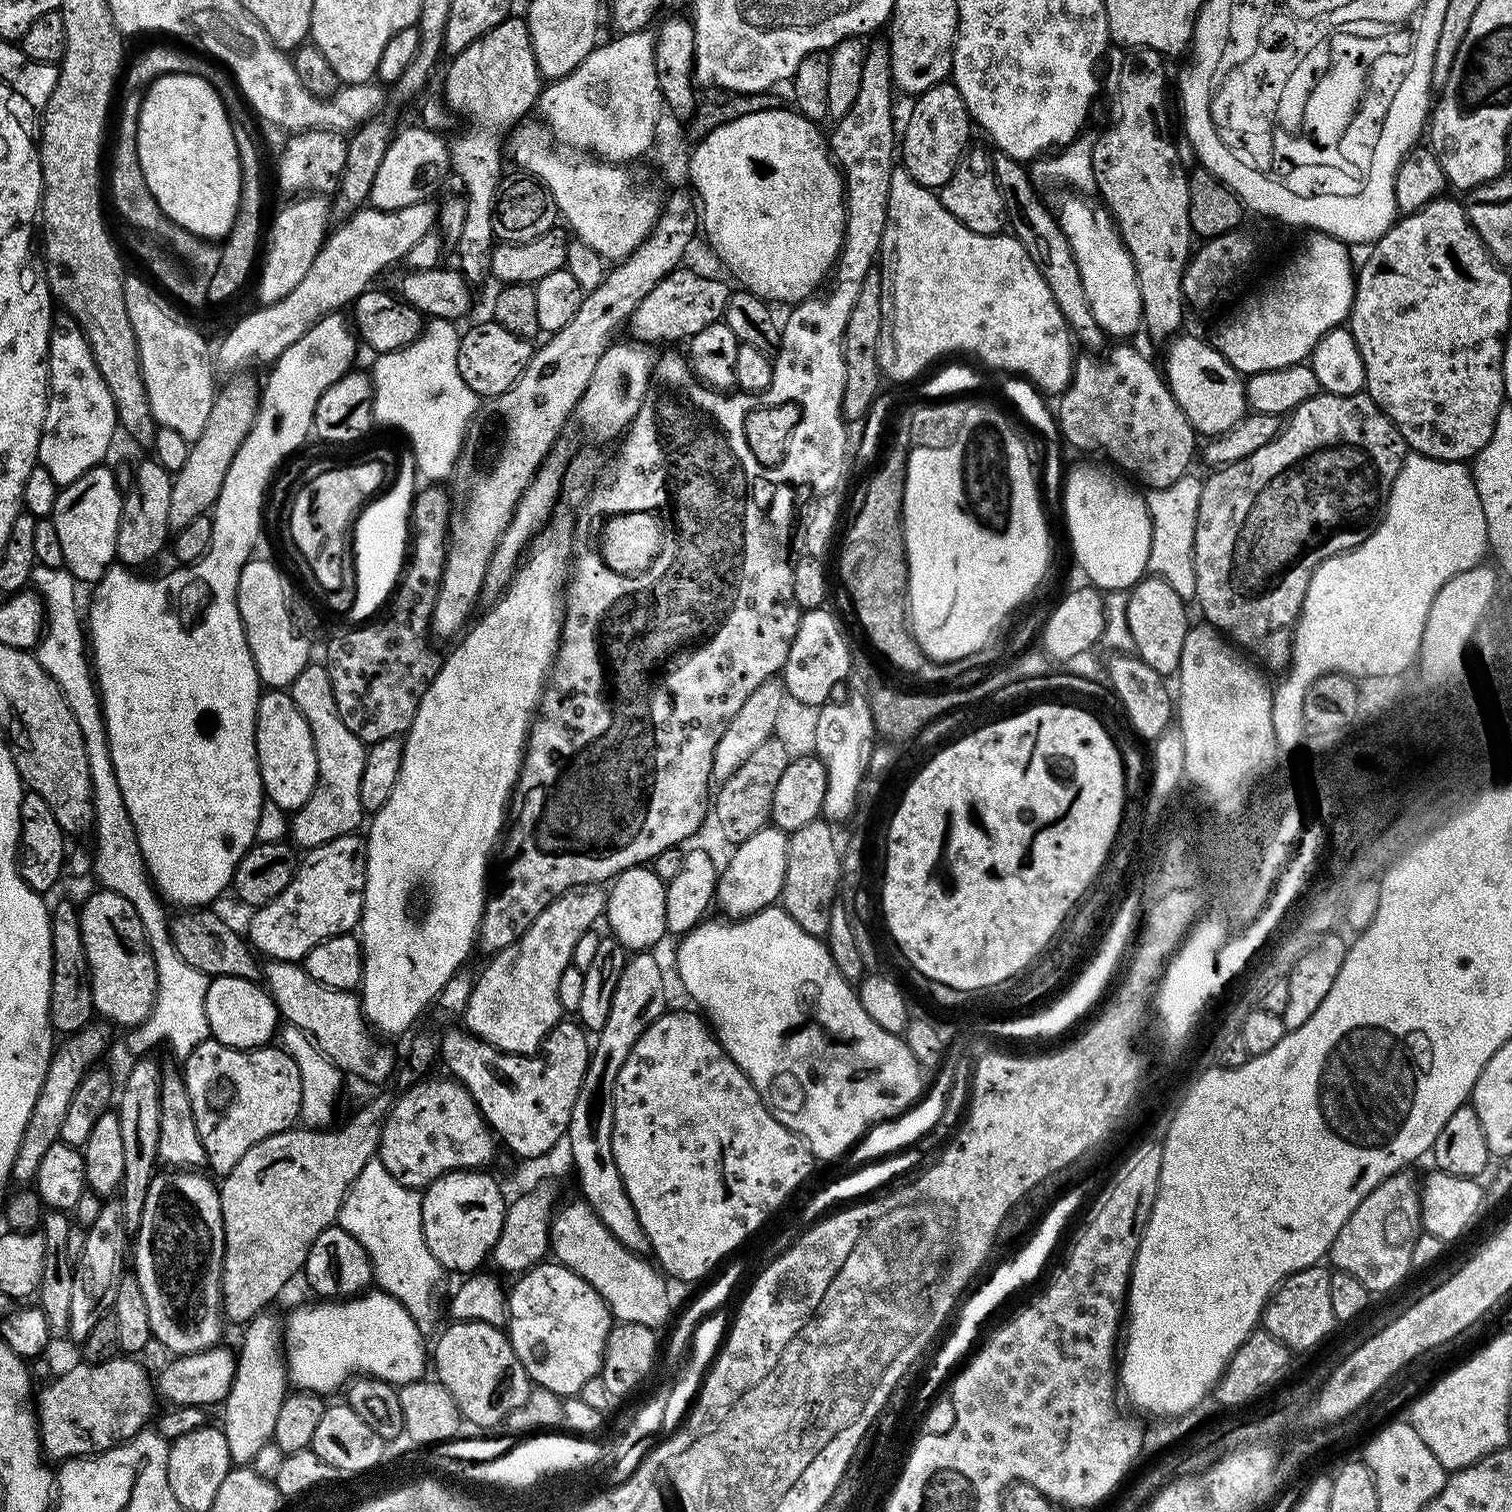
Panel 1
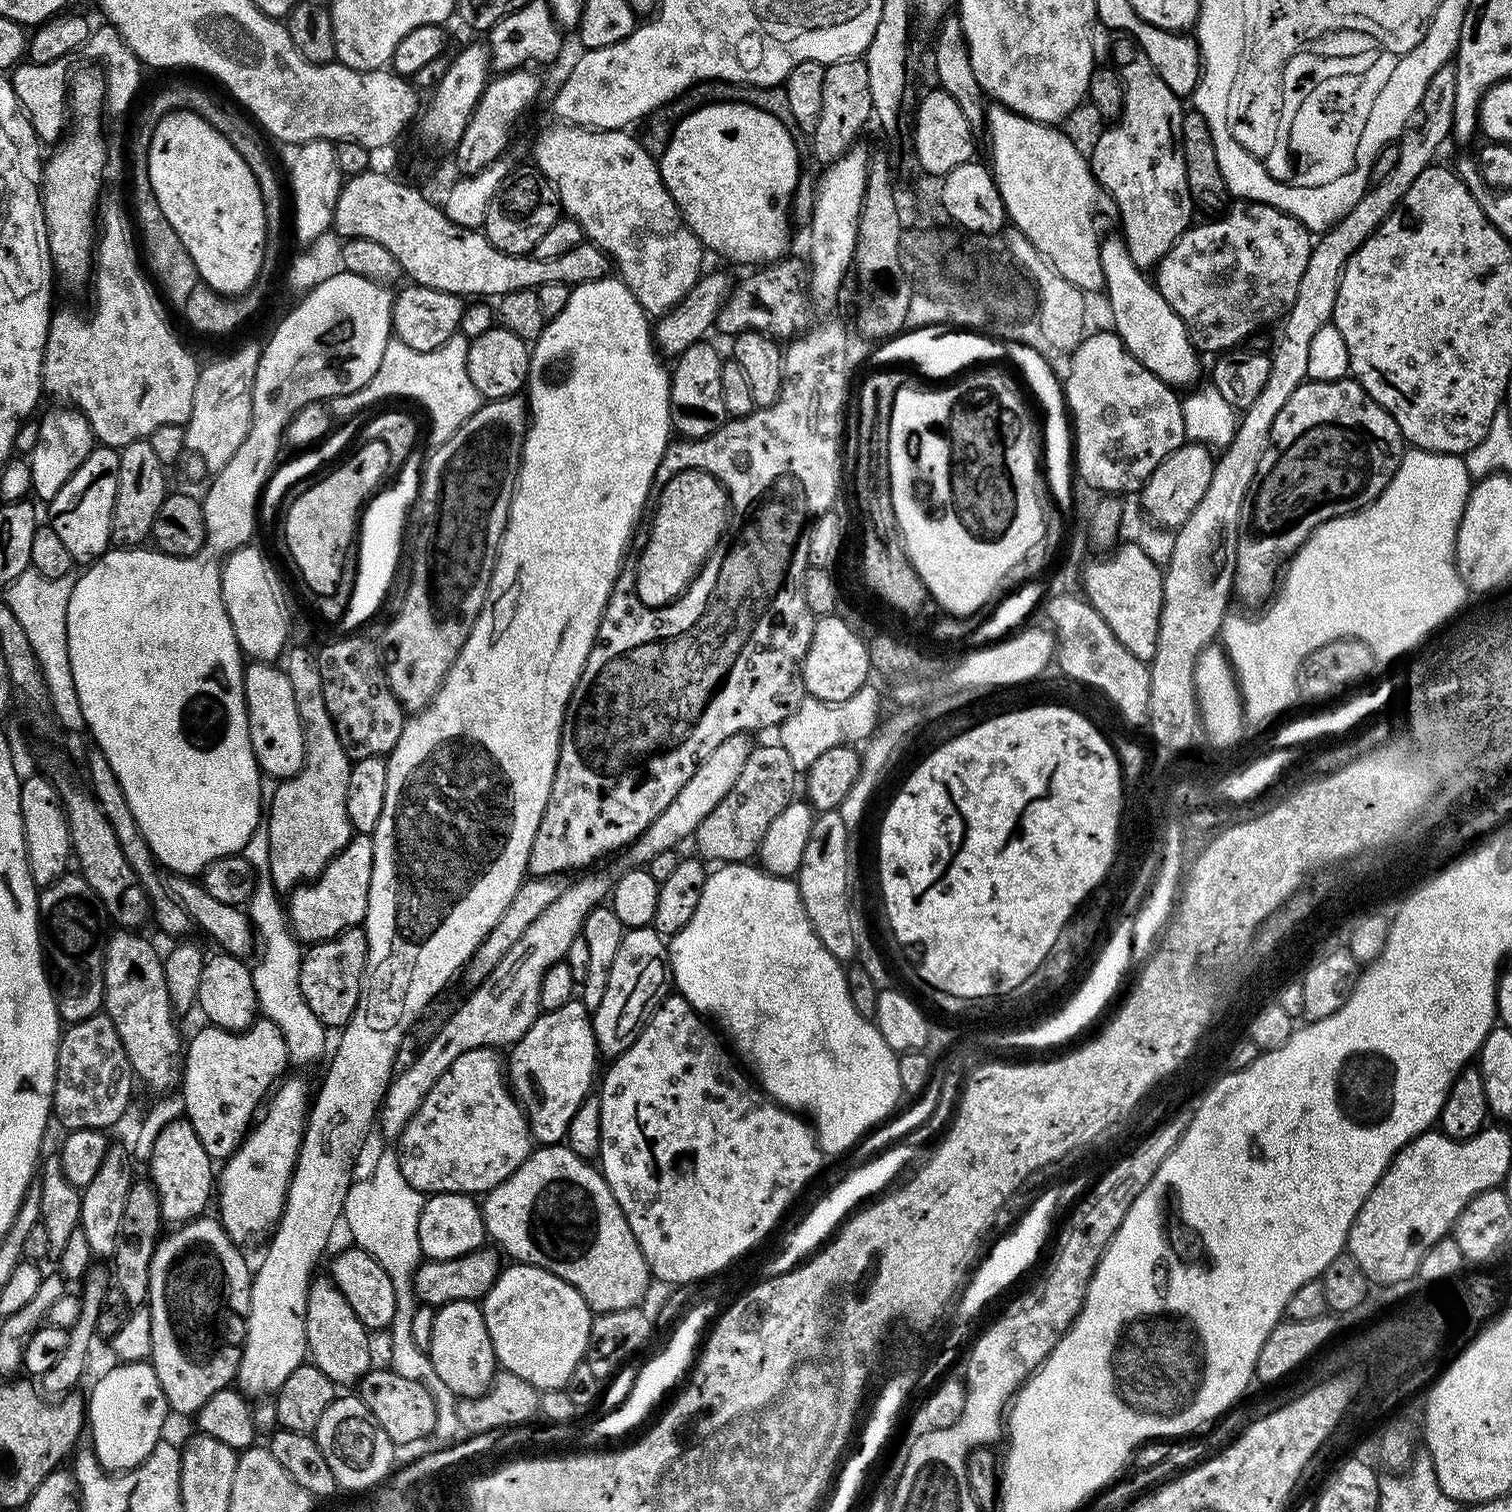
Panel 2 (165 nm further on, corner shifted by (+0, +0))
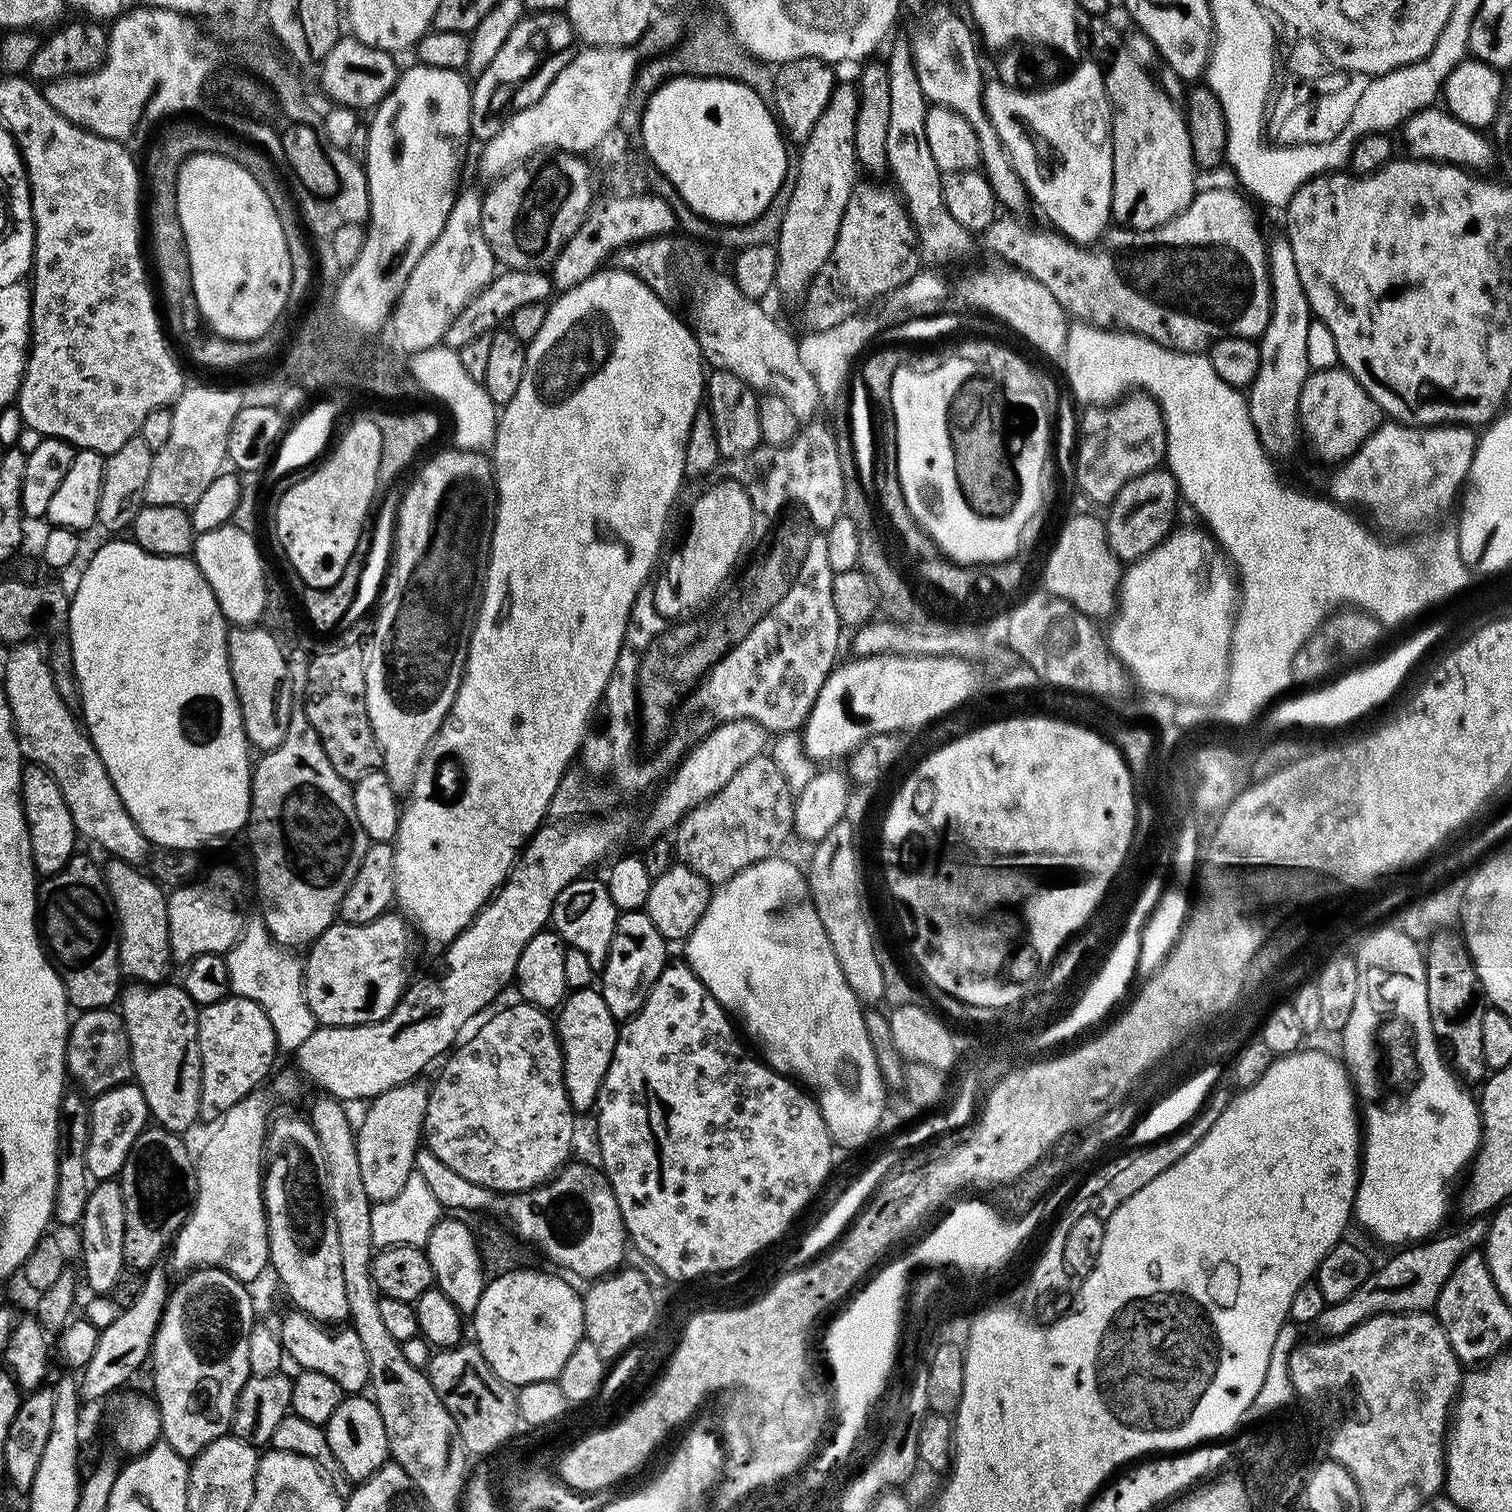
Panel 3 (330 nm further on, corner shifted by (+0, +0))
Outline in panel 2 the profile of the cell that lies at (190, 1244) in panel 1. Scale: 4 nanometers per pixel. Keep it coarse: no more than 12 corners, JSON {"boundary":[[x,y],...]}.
{"boundary":[[219,1219],[165,1231],[146,1307],[169,1409],[237,1379],[253,1273]]}

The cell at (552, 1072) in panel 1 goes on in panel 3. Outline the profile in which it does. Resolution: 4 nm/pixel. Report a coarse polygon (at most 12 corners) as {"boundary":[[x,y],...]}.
{"boundary":[[595,987],[569,991],[555,1017],[564,1085],[595,1109],[618,1022]]}

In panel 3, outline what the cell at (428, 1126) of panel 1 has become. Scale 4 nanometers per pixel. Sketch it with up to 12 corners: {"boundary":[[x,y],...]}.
{"boundary":[[494,1013],[443,1061],[422,1133],[503,1194],[569,1163],[553,1017]]}

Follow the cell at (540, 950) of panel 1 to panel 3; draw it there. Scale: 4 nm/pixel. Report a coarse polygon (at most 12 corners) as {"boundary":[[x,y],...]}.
{"boundary":[[427,1083],[373,1096],[355,1129],[374,1202],[406,1186],[422,1147]]}

